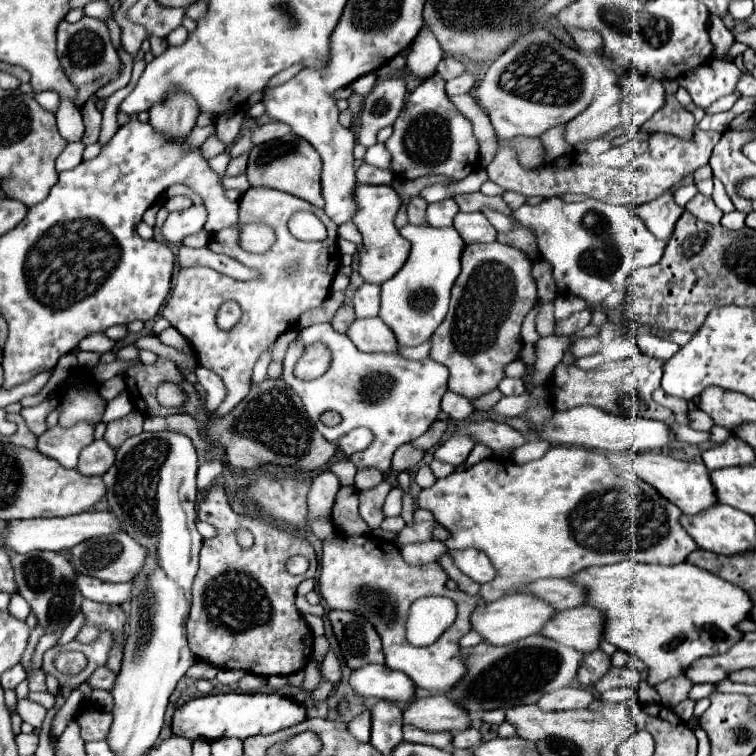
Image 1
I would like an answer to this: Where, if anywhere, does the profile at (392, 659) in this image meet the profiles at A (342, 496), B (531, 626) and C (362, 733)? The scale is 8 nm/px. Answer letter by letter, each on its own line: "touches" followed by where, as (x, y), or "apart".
A: touches (351, 533)
B: touches (471, 618)
C: apart

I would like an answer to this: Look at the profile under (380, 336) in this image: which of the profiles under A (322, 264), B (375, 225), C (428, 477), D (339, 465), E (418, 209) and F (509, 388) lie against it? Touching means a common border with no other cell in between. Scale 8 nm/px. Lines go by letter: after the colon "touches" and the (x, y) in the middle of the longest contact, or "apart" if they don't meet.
A: apart
B: apart
C: apart
D: apart
E: apart
F: apart

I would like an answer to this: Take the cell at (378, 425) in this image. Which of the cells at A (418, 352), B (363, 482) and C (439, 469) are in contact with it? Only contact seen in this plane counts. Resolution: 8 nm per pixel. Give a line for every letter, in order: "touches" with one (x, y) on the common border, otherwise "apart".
A: touches (411, 359)
B: touches (373, 468)
C: apart

